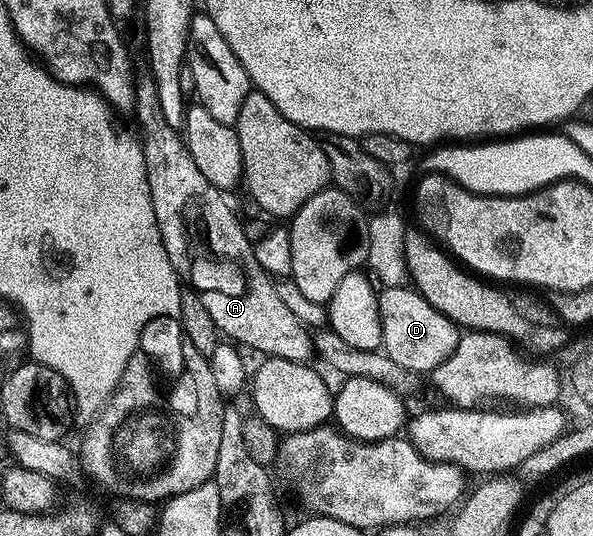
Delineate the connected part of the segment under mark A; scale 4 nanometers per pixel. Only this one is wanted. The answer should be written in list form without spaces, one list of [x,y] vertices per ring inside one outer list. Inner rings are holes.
[[[148,63],[134,65],[132,80],[133,110],[140,130],[148,189],[172,268],[182,281],[189,282],[190,289],[199,293],[207,314],[226,339],[257,347],[266,357],[308,361],[313,354],[308,329],[289,312],[277,295],[272,277],[259,266],[253,243],[225,200],[226,195],[203,177],[178,129],[167,125]]]

